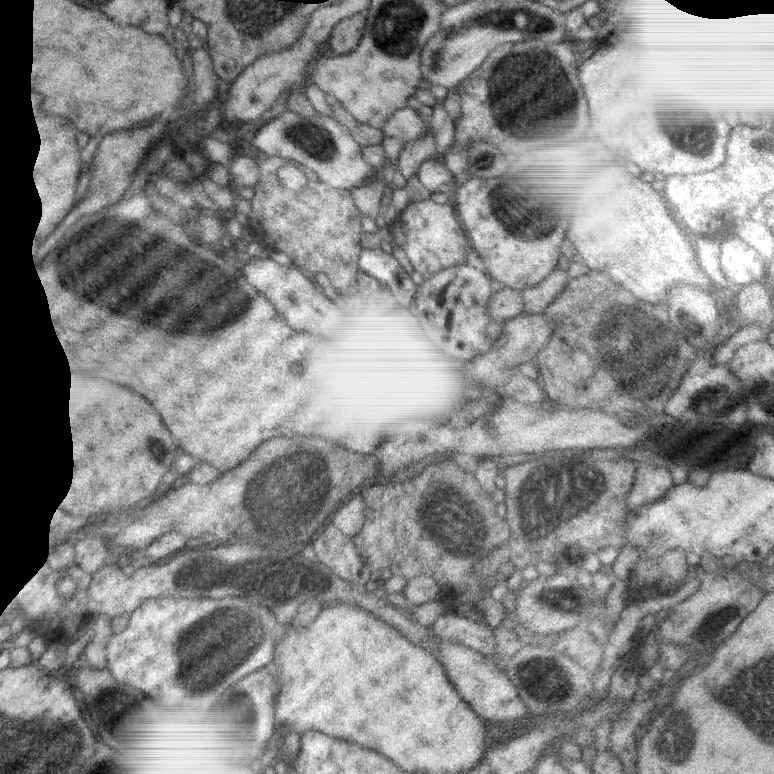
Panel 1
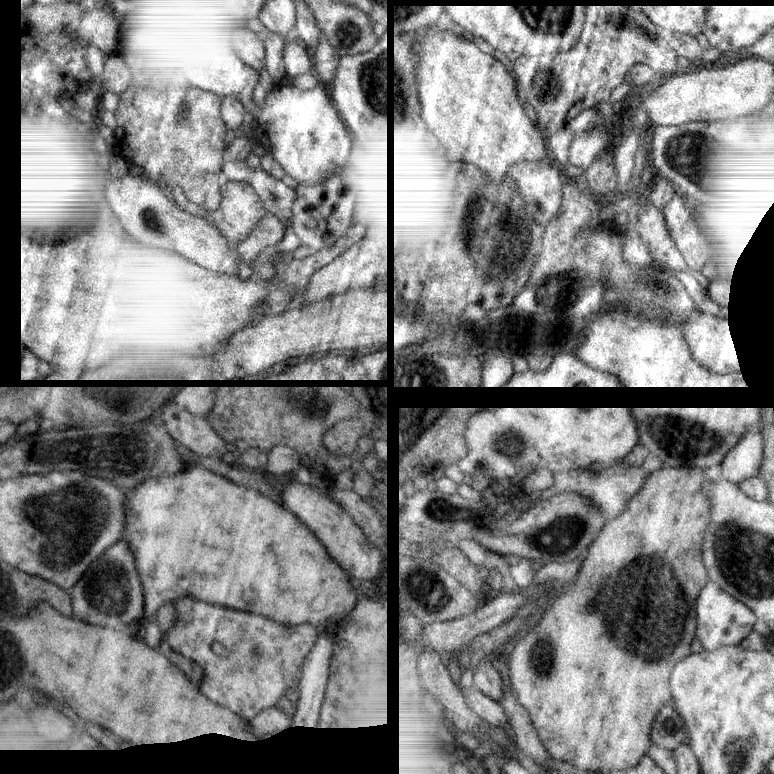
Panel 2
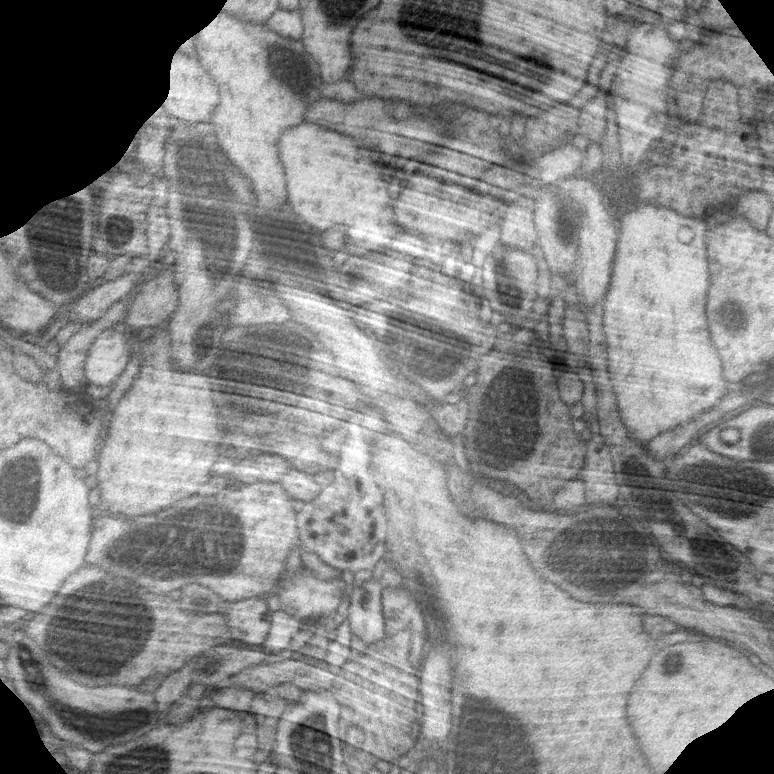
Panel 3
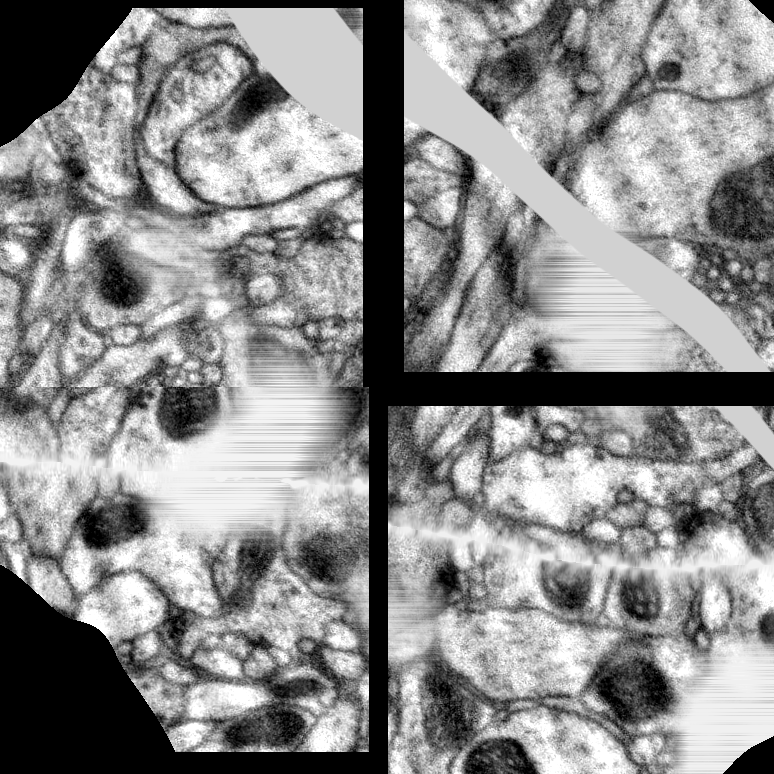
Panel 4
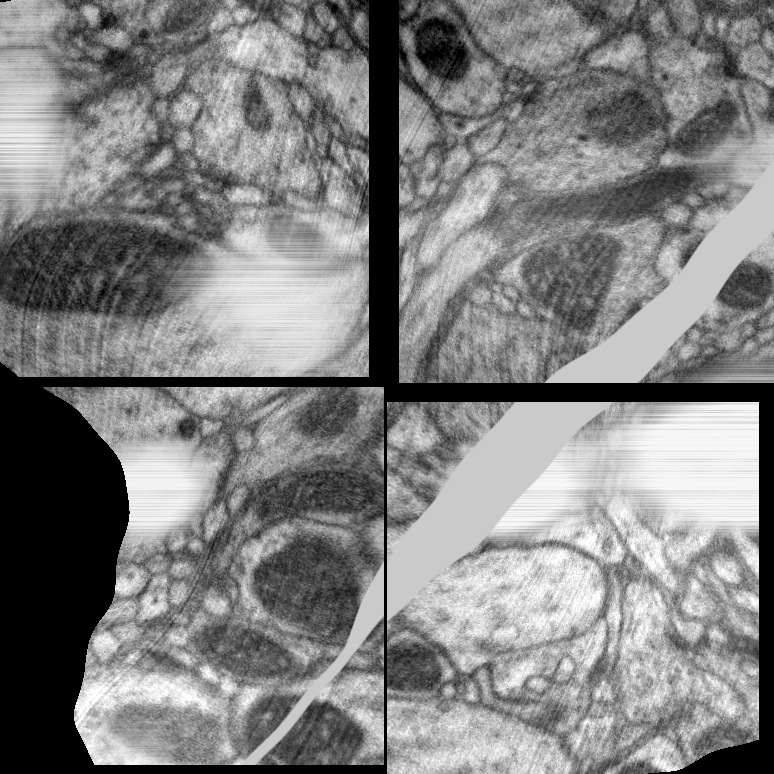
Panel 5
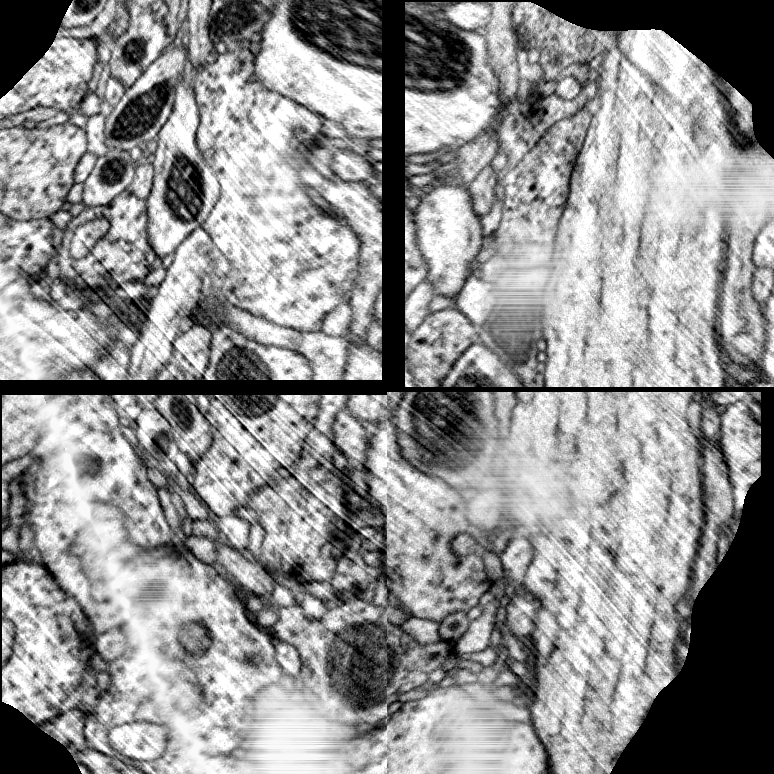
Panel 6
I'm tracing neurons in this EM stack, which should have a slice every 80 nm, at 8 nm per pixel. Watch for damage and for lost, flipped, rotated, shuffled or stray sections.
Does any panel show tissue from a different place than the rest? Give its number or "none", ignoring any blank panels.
6

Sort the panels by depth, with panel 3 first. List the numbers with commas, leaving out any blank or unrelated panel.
3, 1, 2, 5, 4

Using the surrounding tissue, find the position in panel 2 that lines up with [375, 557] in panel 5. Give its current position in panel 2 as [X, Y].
[113, 517]

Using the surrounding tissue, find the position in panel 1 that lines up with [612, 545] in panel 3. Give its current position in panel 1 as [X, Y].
[283, 508]

